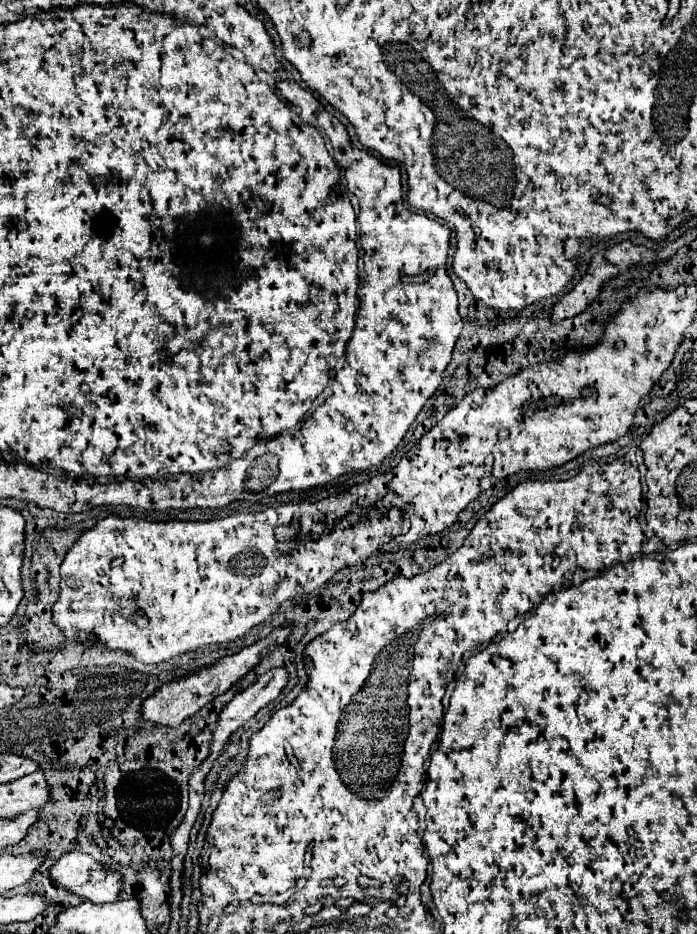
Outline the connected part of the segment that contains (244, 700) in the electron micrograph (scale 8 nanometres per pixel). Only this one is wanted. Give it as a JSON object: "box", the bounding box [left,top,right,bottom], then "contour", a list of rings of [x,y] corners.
{"box":[210,667,288,749],"contour":[[[278,667],[278,669],[272,669],[260,675],[260,679],[254,685],[240,691],[218,715],[218,723],[212,731],[210,749],[222,749],[226,741],[230,739],[232,731],[242,727],[262,707],[272,703],[278,697],[278,693],[284,689],[286,683],[288,683],[288,673],[286,669]]]}

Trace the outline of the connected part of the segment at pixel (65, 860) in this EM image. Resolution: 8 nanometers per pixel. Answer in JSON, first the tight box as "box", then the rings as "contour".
{"box":[50,851,120,903],"contour":[[[80,851],[64,853],[50,867],[50,879],[92,903],[112,903],[120,891],[120,875],[106,871],[90,855]]]}

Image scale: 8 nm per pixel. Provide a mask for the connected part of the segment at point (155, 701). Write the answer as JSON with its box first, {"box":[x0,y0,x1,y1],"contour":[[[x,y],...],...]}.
{"box":[142,623,290,727],"contour":[[[284,623],[282,627],[278,627],[276,631],[272,631],[272,635],[268,635],[266,639],[242,649],[236,655],[224,657],[222,661],[218,661],[214,667],[196,671],[194,675],[188,675],[180,681],[174,683],[166,683],[162,685],[154,695],[146,697],[142,701],[142,721],[144,723],[152,723],[152,725],[164,725],[164,727],[178,727],[184,723],[184,719],[190,719],[192,715],[196,715],[204,705],[208,705],[212,699],[216,699],[220,693],[228,691],[240,677],[244,677],[266,653],[270,653],[276,645],[282,645],[290,635],[290,625]]]}

